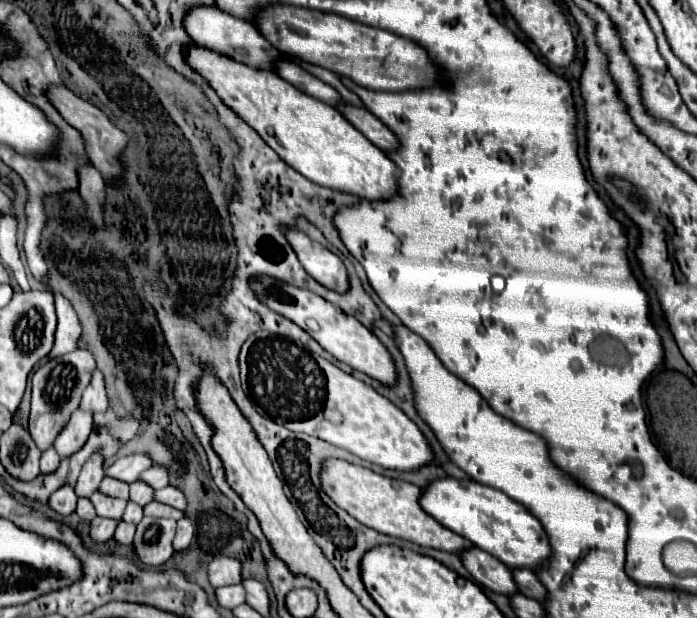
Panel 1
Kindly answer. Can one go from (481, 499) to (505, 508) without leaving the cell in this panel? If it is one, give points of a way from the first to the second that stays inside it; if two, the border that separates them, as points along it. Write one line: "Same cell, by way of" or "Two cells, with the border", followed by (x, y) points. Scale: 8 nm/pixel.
Same cell, by way of (482, 500)

